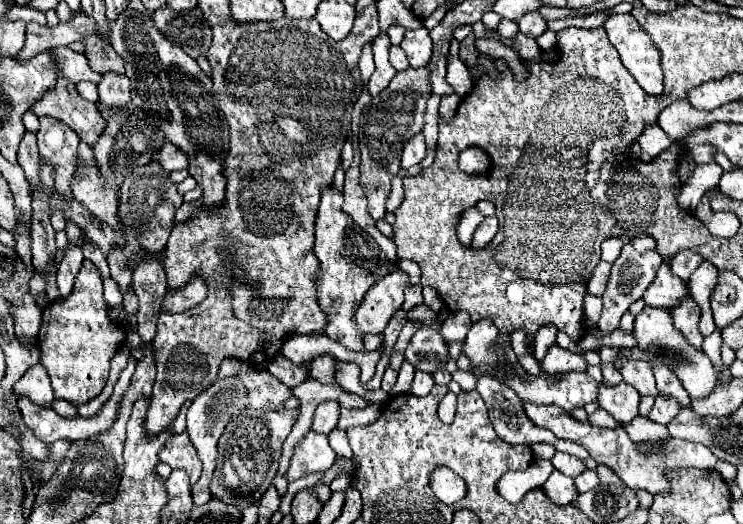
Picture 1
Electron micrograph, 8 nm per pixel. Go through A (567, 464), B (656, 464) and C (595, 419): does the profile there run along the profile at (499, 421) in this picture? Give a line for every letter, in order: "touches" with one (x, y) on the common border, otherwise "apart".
A: touches (571, 454)
B: touches (553, 432)
C: apart

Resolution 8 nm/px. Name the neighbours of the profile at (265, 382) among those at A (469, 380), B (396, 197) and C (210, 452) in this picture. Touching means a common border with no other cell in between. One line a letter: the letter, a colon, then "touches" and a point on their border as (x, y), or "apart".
A: apart
B: apart
C: touches (242, 389)

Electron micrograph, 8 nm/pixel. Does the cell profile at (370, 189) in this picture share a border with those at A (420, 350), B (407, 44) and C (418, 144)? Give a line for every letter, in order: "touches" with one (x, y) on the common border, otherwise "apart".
A: apart
B: touches (418, 67)
C: touches (404, 145)

